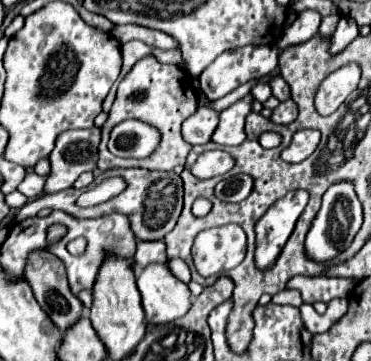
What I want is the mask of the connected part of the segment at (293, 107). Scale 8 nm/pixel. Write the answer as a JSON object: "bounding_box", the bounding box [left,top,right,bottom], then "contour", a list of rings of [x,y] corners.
{"bounding_box":[271,99,298,124],"contour":[[[291,99],[279,103],[279,107],[273,111],[271,121],[275,124],[288,124],[293,123],[298,115],[298,107]]]}

